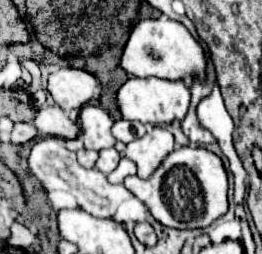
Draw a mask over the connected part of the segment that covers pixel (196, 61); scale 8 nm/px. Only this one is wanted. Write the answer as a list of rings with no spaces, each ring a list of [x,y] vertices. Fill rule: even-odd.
[[[144,19],[140,21],[124,47],[122,69],[134,77],[160,77],[168,81],[206,81],[206,53],[190,31],[172,19]]]

